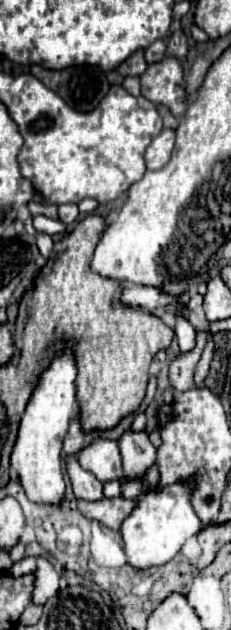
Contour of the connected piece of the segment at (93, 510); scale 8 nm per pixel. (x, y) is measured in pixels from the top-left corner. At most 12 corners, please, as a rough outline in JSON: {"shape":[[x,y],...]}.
{"shape":[[126,498],[78,500],[78,510],[110,530],[120,530],[134,510]]}

